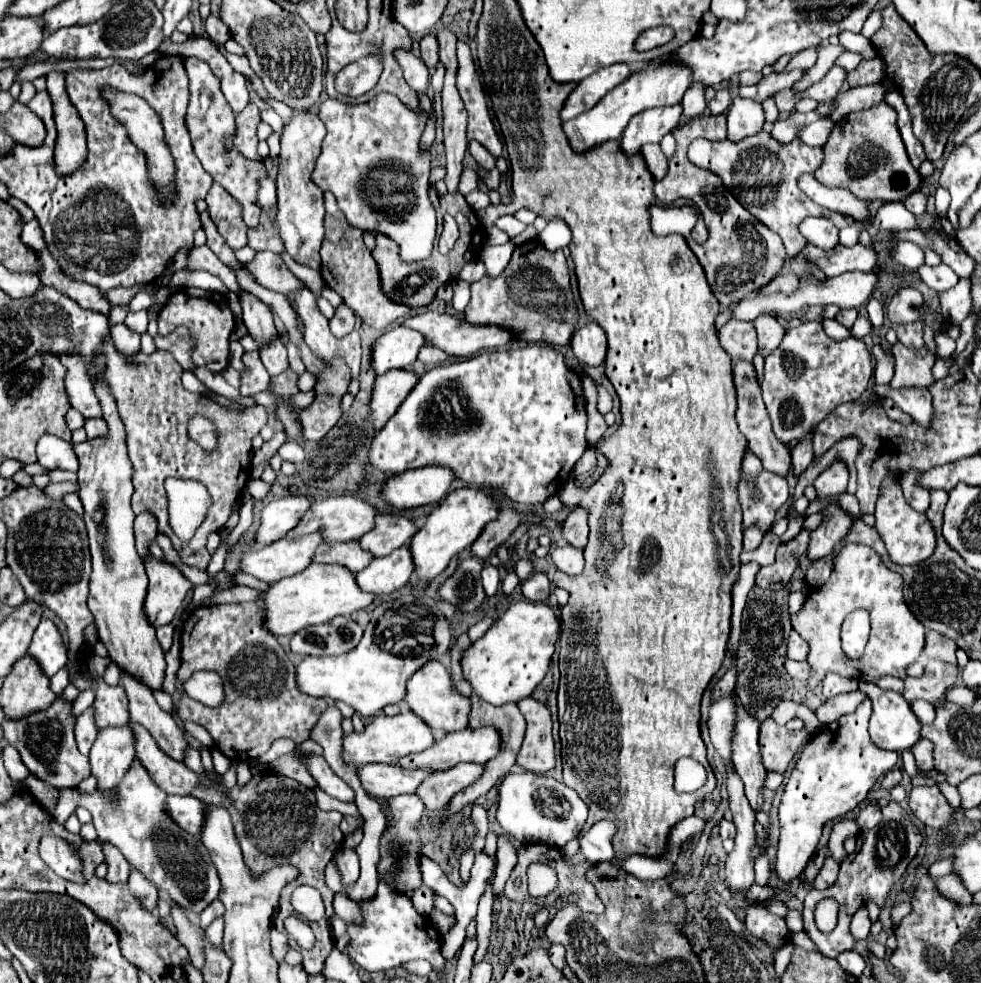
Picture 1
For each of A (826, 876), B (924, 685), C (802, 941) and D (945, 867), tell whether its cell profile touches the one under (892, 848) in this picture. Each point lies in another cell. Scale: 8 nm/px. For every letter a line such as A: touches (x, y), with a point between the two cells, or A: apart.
A: touches (832, 884)
B: apart
C: touches (811, 940)
D: apart

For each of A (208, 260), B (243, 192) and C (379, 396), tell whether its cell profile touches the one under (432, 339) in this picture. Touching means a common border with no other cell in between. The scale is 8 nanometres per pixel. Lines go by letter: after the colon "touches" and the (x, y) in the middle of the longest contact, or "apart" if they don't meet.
A: apart
B: apart
C: apart

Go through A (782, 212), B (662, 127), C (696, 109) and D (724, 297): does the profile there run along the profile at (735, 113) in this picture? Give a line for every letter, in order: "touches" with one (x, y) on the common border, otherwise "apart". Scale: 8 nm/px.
A: touches (743, 138)
B: apart
C: apart
D: touches (726, 125)

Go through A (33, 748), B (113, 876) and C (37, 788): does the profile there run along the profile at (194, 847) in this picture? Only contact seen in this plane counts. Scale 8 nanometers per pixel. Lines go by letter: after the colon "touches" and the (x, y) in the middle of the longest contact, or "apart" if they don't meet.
A: touches (68, 789)
B: touches (120, 851)
C: touches (57, 801)

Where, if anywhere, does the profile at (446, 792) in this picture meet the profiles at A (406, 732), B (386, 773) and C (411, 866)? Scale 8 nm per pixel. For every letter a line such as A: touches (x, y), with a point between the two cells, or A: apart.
A: apart
B: touches (420, 782)
C: touches (421, 800)

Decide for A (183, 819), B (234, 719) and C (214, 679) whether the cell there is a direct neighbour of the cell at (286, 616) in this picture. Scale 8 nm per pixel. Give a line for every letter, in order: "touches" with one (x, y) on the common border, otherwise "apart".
A: apart
B: touches (263, 624)
C: apart

